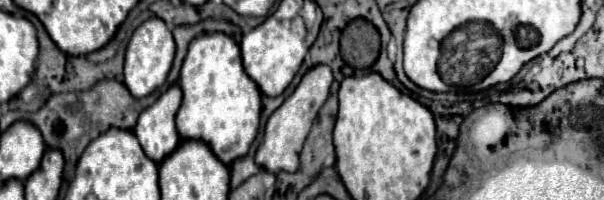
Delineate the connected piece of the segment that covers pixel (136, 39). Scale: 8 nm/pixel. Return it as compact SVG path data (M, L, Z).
M152 17L134 31L134 35L126 47L126 63L124 63L124 85L128 87L132 97L136 97L136 99L146 97L166 81L168 71L172 67L174 51L176 51L176 45L174 45L172 33L168 31L168 27L162 19Z

